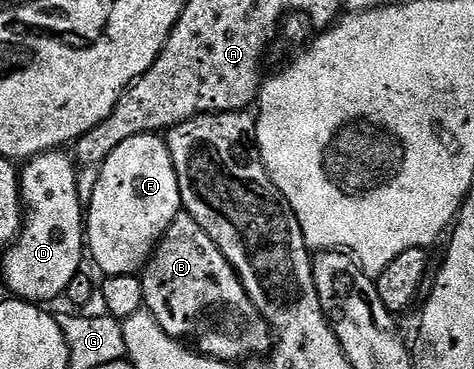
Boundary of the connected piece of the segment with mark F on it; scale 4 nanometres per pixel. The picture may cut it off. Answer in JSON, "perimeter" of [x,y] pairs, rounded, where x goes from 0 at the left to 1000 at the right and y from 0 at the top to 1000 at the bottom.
{"perimeter":[[[335,363],[274,371],[274,382],[257,382],[257,393],[249,393],[249,404],[241,404],[241,415],[232,415],[232,425],[224,425],[224,436],[209,444],[209,463],[211,477],[205,480],[203,499],[194,507],[194,542],[184,542],[181,550],[181,669],[190,683],[192,710],[196,702],[219,732],[217,743],[222,748],[283,745],[302,737],[304,718],[319,702],[321,683],[329,678],[338,645],[346,640],[354,612],[371,596],[376,577],[384,569],[380,515],[376,512],[376,469],[367,458],[367,436],[359,425],[352,385]]]}

